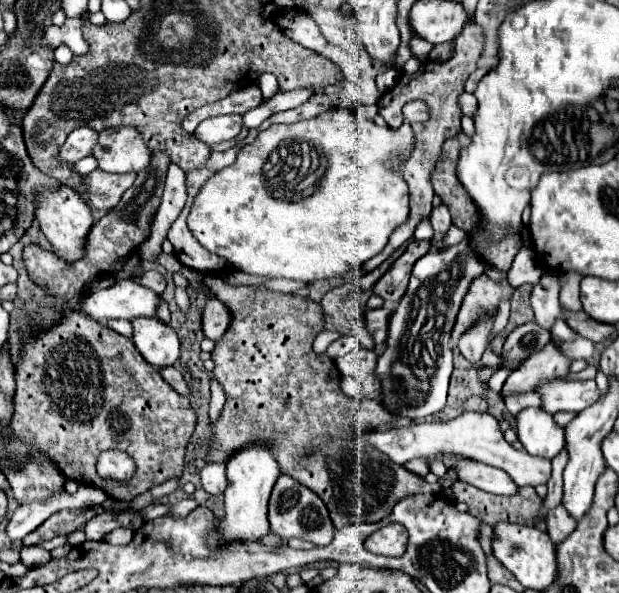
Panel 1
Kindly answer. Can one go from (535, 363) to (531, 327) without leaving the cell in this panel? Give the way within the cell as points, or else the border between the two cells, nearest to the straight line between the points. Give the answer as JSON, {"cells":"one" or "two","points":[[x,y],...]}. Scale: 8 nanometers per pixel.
{"cells":"two","points":[[513,371],[530,354],[538,352],[538,350],[541,350],[552,340]]}

